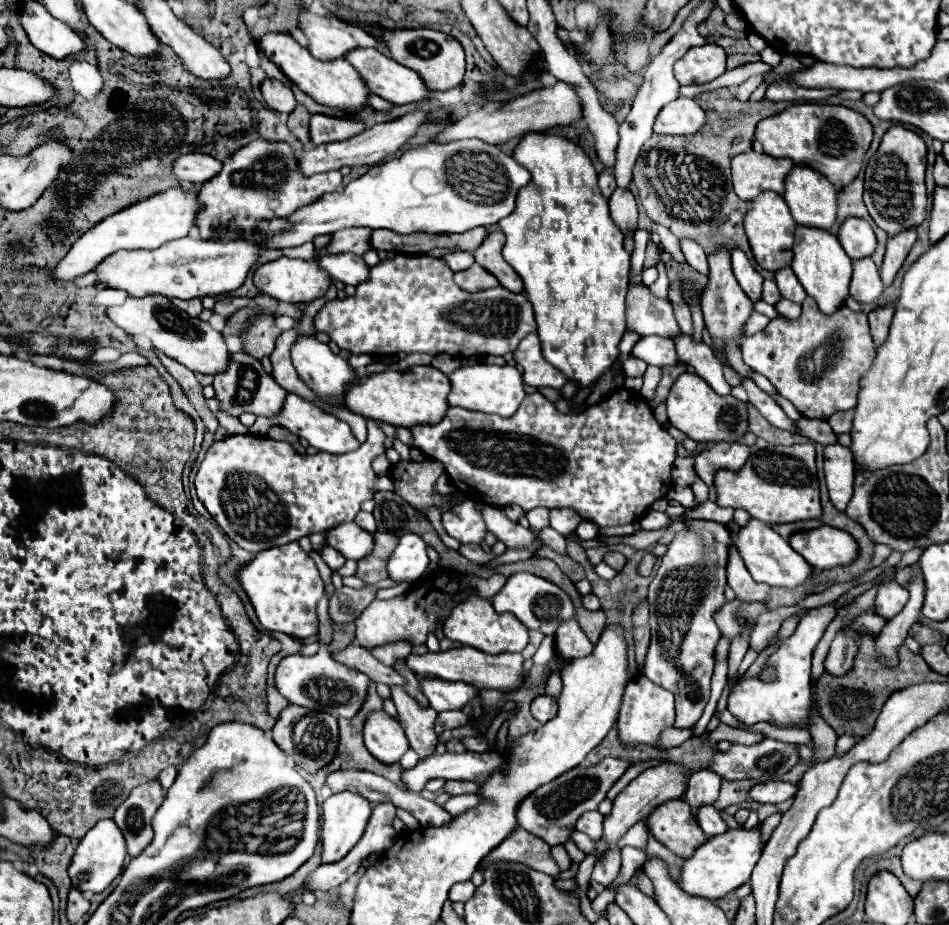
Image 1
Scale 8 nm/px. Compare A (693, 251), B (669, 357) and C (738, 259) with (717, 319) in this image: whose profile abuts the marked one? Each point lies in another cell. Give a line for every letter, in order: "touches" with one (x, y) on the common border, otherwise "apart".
A: touches (708, 266)
B: apart
C: touches (736, 279)

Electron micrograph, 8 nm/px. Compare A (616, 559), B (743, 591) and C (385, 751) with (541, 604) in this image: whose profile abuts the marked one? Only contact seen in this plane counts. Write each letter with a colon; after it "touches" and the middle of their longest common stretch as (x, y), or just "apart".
A: apart
B: apart
C: apart

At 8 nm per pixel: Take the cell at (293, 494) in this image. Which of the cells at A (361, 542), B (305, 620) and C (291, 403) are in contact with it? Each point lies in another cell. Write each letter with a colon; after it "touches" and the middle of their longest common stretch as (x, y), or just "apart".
A: touches (336, 524)
B: touches (275, 547)
C: touches (341, 453)

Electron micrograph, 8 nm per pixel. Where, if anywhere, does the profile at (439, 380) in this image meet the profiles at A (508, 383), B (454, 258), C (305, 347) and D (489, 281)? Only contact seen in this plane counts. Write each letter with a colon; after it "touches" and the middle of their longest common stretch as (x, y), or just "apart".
A: touches (448, 392)
B: apart
C: touches (347, 385)
D: apart

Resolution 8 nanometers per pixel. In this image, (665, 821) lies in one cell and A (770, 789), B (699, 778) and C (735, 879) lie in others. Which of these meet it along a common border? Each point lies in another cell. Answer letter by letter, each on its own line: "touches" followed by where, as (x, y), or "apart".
A: apart
B: touches (690, 807)
C: touches (696, 848)

